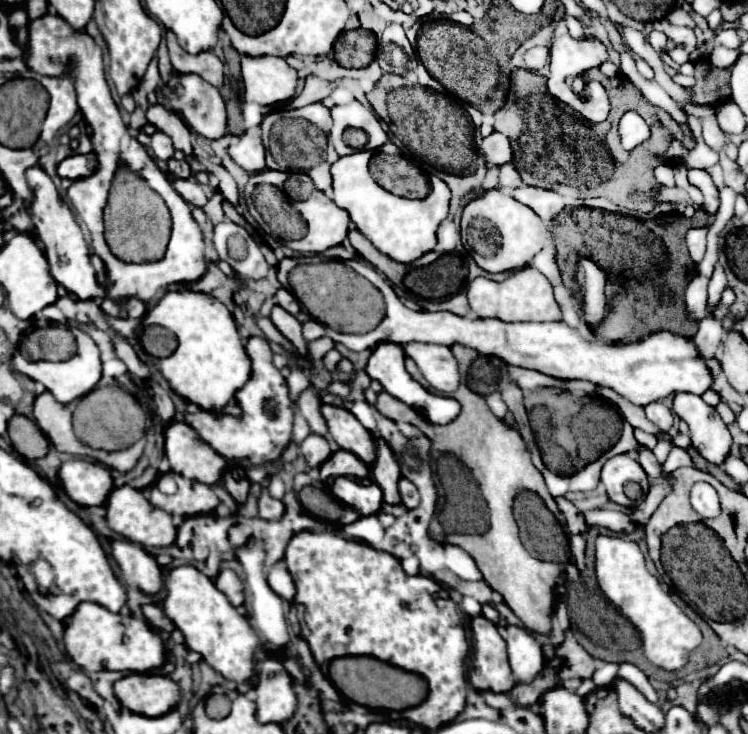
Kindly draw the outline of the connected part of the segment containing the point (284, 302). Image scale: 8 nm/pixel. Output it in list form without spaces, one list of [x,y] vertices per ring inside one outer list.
[[[279,289],[277,291],[277,295],[275,295],[275,301],[277,301],[277,305],[281,305],[285,311],[289,311],[291,315],[297,315],[299,313],[299,301],[287,291],[287,289]]]

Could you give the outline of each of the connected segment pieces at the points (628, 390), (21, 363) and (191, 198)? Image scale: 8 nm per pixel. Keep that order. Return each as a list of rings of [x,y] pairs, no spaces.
[[[345,261],[353,267],[359,275],[369,279],[385,297],[387,313],[385,319],[365,335],[347,335],[347,333],[333,333],[327,329],[327,335],[335,343],[343,343],[351,351],[365,351],[373,349],[381,341],[391,341],[399,345],[407,345],[411,341],[423,343],[439,343],[439,345],[453,345],[461,343],[467,345],[481,355],[497,355],[505,363],[525,369],[535,369],[539,373],[565,379],[585,379],[601,387],[609,387],[629,399],[635,405],[649,405],[653,401],[665,399],[669,393],[695,393],[703,395],[713,385],[713,375],[703,357],[699,355],[693,339],[675,335],[671,331],[655,331],[647,337],[625,343],[625,345],[605,345],[597,341],[585,339],[577,329],[569,327],[565,321],[553,323],[503,323],[497,319],[477,319],[467,321],[449,311],[413,311],[401,303],[397,293],[393,291],[391,283],[377,273],[369,263],[363,261]]]
[[[73,327],[73,335],[77,337],[77,353],[67,361],[59,361],[59,363],[53,363],[53,361],[27,361],[27,359],[21,357],[19,351],[13,355],[13,361],[11,361],[15,371],[31,377],[33,381],[43,383],[59,403],[71,403],[73,399],[83,397],[101,379],[101,359],[99,359],[99,349],[97,349],[95,341],[77,327]]]
[[[175,179],[175,181],[173,181],[173,187],[175,187],[175,191],[177,191],[187,203],[191,203],[191,205],[195,205],[195,207],[203,207],[203,205],[207,203],[205,193],[203,193],[201,185],[199,185],[195,179]]]

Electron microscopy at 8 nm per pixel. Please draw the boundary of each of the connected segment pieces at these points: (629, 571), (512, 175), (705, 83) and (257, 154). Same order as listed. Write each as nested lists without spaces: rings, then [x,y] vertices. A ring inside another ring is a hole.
[[[597,537],[597,581],[603,593],[621,609],[621,613],[637,627],[643,641],[645,657],[667,671],[681,669],[691,651],[695,651],[701,643],[701,631],[681,609],[673,603],[671,593],[653,577],[645,567],[645,557],[633,541],[625,541],[623,537]]]
[[[507,163],[505,165],[498,166],[499,168],[499,181],[503,186],[513,186],[516,188],[517,186],[523,186],[523,182],[521,177],[516,170],[513,163]]]
[[[695,63],[697,85],[689,89],[693,93],[693,101],[699,105],[719,105],[729,99],[729,75],[731,69],[715,69],[709,63]]]
[[[260,127],[247,129],[245,135],[241,135],[237,143],[231,143],[229,155],[241,169],[245,169],[251,175],[265,171],[265,148]]]

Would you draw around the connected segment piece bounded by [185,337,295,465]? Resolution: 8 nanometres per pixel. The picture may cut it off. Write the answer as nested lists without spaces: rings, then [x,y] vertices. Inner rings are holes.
[[[249,337],[247,345],[247,355],[253,363],[251,367],[251,379],[243,385],[243,389],[237,391],[235,399],[243,411],[243,415],[237,419],[233,415],[223,415],[217,417],[211,411],[199,411],[199,413],[187,413],[185,421],[197,429],[199,437],[203,441],[209,441],[217,453],[221,453],[225,459],[235,461],[235,463],[251,463],[251,465],[265,465],[281,457],[283,449],[291,441],[291,431],[293,431],[293,401],[289,397],[289,387],[285,377],[279,373],[279,369],[273,365],[273,353],[263,337]],[[273,397],[279,403],[279,417],[269,417],[263,411],[265,401]]]

